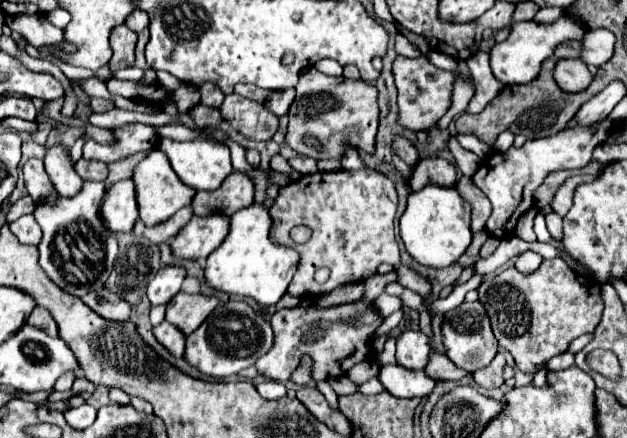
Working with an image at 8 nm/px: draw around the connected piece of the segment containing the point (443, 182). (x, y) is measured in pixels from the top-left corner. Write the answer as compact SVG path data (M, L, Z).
M427 157L415 165L409 187L411 187L411 191L421 191L425 185L455 187L455 181L457 181L457 173L449 161L437 159L437 157Z

